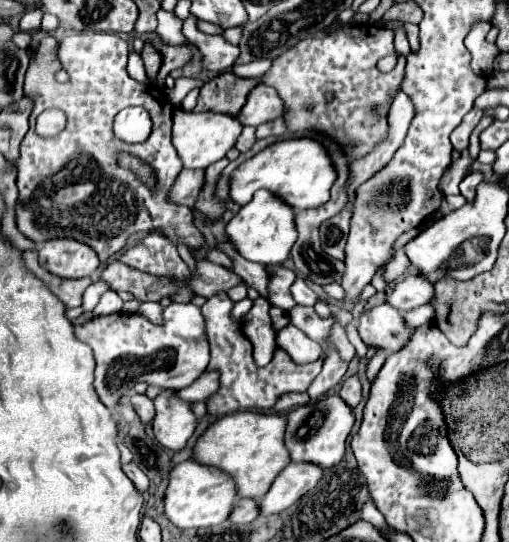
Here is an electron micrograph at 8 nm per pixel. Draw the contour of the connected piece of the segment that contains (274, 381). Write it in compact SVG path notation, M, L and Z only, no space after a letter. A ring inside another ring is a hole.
M219 292L201 306L201 314L205 318L205 332L211 346L211 362L207 370L219 372L219 390L207 398L207 412L211 416L225 416L239 410L251 410L257 408L261 402L261 410L273 408L277 396L285 392L305 392L307 386L313 382L313 378L321 372L323 356L309 364L297 364L291 360L291 356L285 350L275 350L273 360L259 368L251 354L251 342L243 332L243 324L235 322L231 318L235 302L227 296L227 292Z

